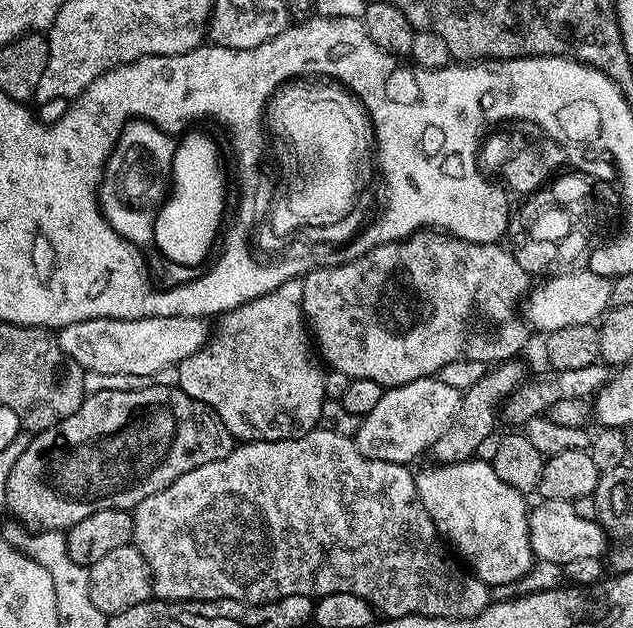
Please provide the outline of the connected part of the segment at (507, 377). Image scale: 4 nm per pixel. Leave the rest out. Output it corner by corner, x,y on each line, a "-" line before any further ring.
507,362
496,365
484,373
483,378
477,384
462,391
459,415
455,418
454,424
447,429
445,436
441,436
441,440
437,440
437,444
433,444
429,451
430,457
436,458
436,463
469,462
476,457
480,443
483,443
485,436
497,430
497,411
503,399
516,390
520,382
524,381
525,373
523,374
515,364
517,363

